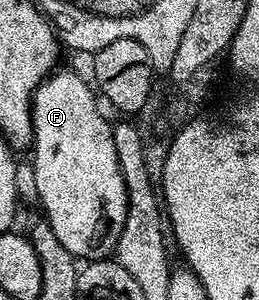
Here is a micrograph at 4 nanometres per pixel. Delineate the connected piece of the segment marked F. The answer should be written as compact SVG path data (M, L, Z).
M62 69L53 72L32 95L30 149L36 152L32 157L32 173L36 176L36 193L44 208L43 216L54 235L58 235L58 243L62 243L72 257L92 262L115 254L122 223L126 223L128 196L118 167L118 151L114 151L112 125L96 106L93 86L89 82L88 86L78 74Z

